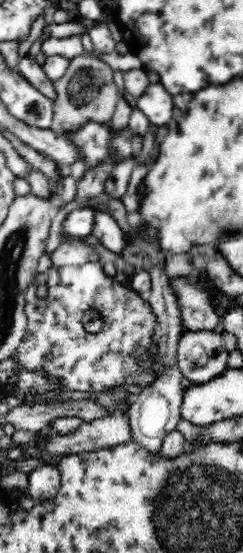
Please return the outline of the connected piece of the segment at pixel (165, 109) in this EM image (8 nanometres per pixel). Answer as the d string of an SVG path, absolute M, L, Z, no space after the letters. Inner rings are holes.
M160 81L150 84L136 105L155 126L166 125L173 115L173 96Z

